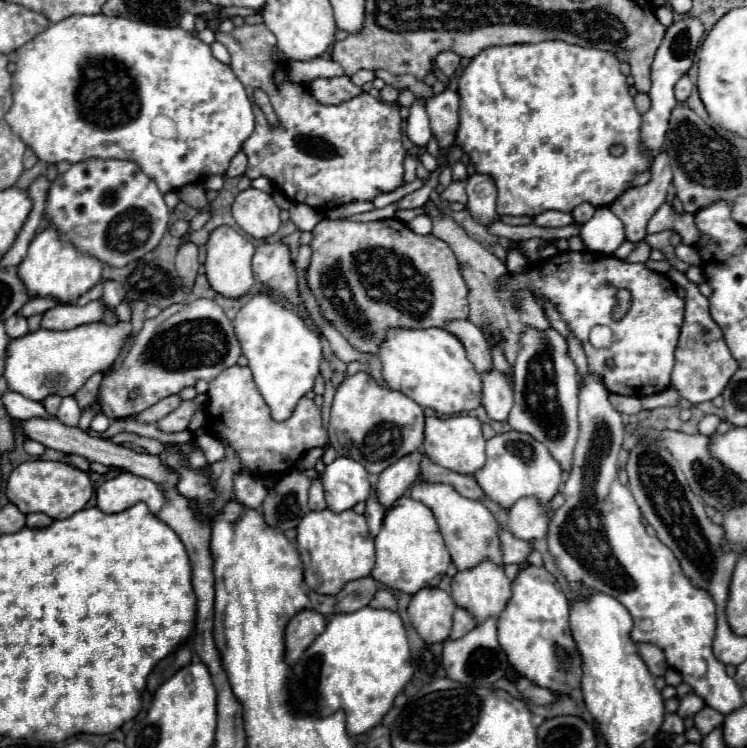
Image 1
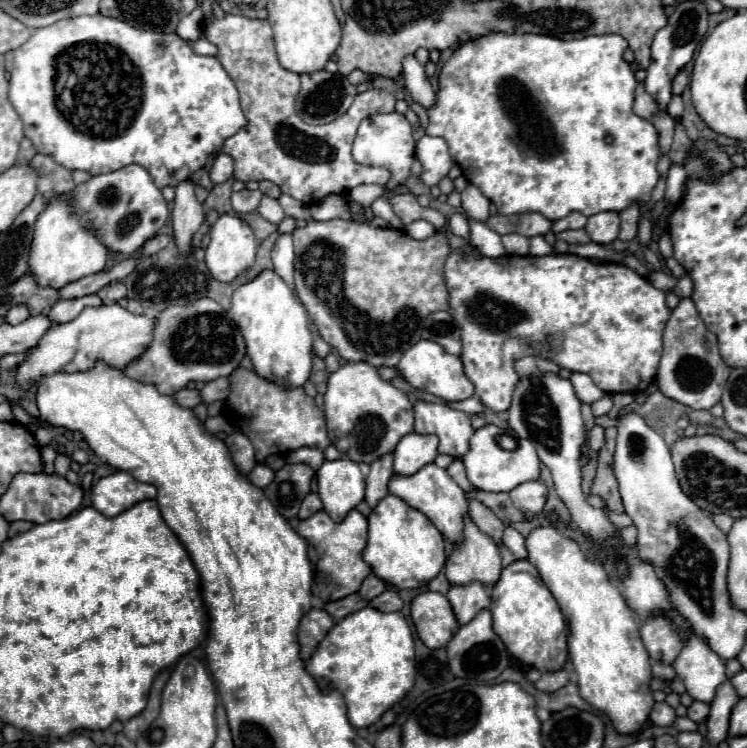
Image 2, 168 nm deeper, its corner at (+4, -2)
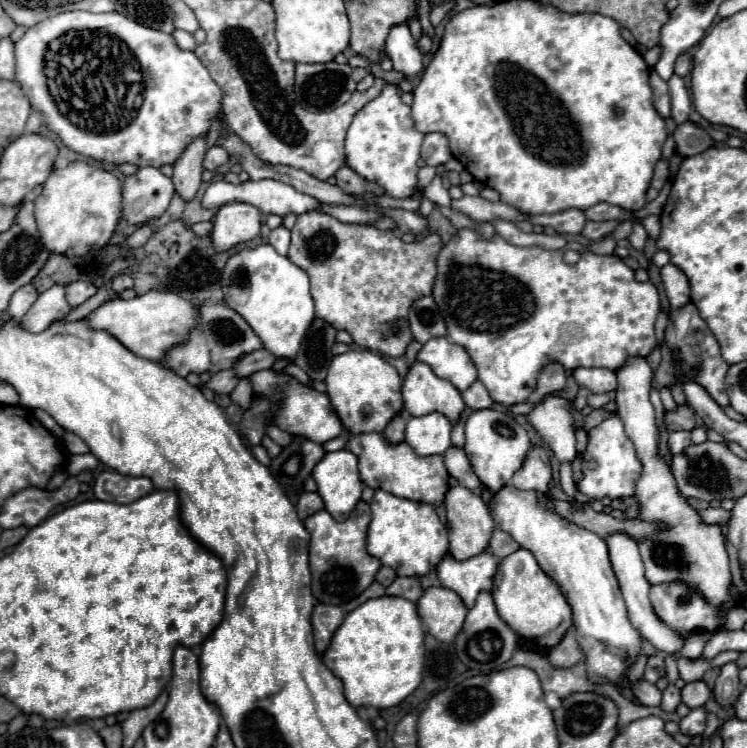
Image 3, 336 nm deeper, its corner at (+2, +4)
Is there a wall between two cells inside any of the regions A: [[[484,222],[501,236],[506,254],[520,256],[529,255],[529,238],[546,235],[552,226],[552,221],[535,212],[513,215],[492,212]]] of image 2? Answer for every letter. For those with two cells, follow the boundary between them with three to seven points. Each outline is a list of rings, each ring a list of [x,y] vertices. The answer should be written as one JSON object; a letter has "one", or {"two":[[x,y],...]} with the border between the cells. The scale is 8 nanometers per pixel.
{"A":{"two":[[501,236],[508,232],[516,232],[528,238]]}}

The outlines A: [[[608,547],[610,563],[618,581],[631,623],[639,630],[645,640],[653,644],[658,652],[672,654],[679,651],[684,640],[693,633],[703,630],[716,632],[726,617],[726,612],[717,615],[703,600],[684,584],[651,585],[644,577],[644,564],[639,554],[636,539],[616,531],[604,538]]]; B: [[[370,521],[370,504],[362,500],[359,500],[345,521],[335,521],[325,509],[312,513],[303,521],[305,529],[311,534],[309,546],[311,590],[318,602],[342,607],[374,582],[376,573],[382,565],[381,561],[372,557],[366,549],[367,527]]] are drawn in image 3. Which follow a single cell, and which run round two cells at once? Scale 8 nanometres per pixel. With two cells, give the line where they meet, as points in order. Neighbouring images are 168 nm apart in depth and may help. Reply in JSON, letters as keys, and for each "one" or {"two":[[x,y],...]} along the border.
{"A":{"two":[[651,585],[648,598],[654,614],[683,640]]},"B":"one"}

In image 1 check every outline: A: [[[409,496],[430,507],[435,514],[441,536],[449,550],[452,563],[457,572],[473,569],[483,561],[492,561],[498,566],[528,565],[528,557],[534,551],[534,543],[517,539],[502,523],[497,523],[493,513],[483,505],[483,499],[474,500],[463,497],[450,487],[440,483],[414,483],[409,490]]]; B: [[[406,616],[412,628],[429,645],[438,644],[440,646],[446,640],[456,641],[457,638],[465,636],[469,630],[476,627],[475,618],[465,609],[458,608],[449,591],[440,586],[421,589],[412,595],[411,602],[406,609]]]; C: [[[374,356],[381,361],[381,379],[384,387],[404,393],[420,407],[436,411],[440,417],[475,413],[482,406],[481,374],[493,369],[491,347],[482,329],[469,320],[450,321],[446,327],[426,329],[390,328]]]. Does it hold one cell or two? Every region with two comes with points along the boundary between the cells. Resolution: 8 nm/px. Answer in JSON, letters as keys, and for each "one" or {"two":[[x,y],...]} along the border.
{"A":{"two":[[501,525],[497,530],[497,537],[500,540],[501,560],[504,564]]},"B":{"two":[[457,607],[452,614],[448,639]]},"C":{"two":[[443,328],[449,330],[461,341],[466,357],[480,374]]}}

